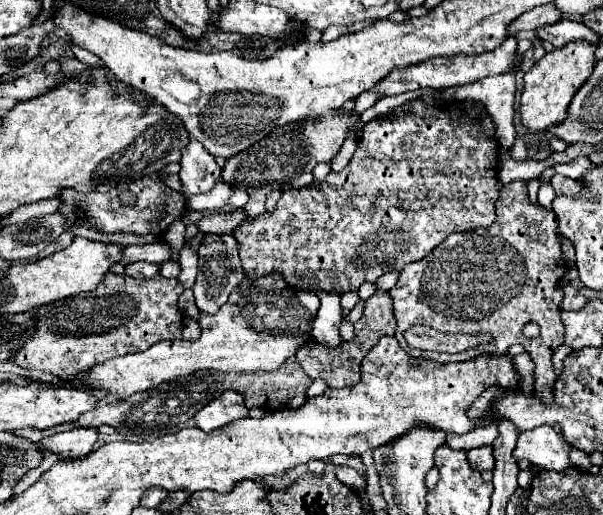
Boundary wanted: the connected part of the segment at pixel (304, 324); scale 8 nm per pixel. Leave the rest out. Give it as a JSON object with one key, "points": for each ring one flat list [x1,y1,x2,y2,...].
{"points":[[277,273,259,277,255,283,249,283,245,277,241,287,229,295,229,301,217,313,200,312,201,337,197,341,159,341,143,353,131,353,99,363,85,375,85,379,77,381,125,399,163,381,187,377,199,369,245,373,259,369,275,371,311,337,317,309,319,297,315,293,291,289]]}

